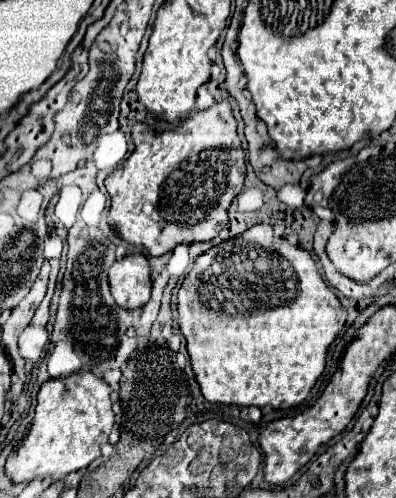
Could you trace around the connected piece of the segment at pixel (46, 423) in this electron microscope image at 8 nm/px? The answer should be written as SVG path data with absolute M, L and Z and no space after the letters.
M74 372L68 378L48 380L42 384L38 398L36 398L36 414L30 424L28 436L20 444L18 450L14 450L8 456L6 462L6 476L12 482L30 482L34 478L50 478L52 482L62 480L68 472L78 472L82 468L88 468L96 458L100 458L100 448L108 444L108 436L114 426L114 412L110 402L110 386L92 372Z

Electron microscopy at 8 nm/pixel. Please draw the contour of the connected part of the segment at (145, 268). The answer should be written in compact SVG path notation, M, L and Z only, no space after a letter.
M130 254L114 262L108 272L110 292L120 308L140 308L150 300L150 264L142 254Z

